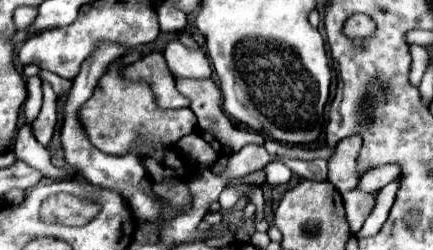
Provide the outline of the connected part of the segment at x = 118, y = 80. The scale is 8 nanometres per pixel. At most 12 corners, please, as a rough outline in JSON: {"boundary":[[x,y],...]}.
{"boundary":[[108,66],[78,110],[88,140],[124,156],[156,134],[197,129],[190,108],[160,110],[146,82]]}

